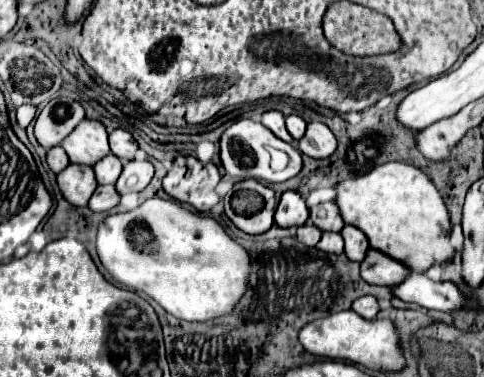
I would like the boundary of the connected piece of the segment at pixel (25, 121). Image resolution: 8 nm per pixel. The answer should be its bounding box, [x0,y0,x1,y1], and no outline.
[16,104,36,129]

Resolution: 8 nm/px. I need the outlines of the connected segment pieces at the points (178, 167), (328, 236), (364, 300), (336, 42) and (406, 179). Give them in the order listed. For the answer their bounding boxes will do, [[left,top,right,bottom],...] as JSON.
[[163,156,219,212],[317,232,343,254],[351,296,379,320],[323,6,401,56],[335,162,455,272]]

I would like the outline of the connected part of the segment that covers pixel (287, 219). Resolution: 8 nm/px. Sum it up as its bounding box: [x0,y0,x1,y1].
[275,190,309,228]

